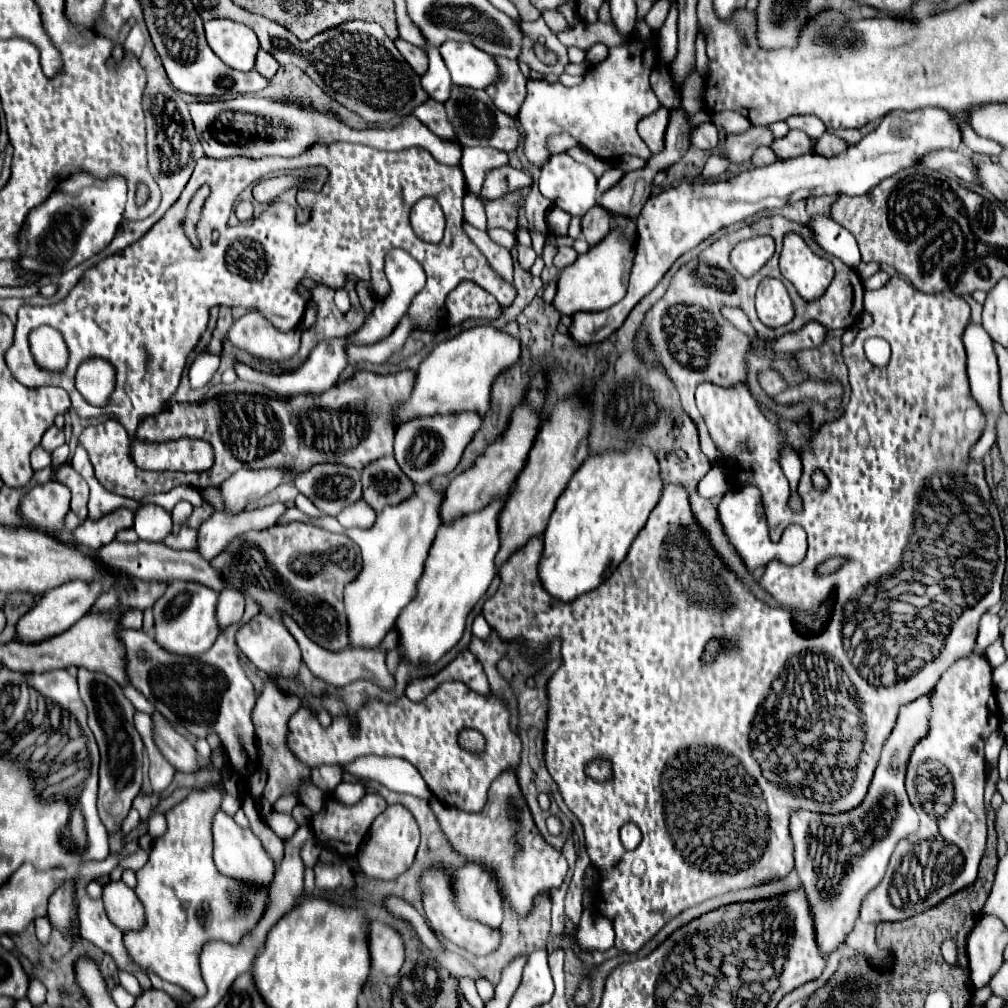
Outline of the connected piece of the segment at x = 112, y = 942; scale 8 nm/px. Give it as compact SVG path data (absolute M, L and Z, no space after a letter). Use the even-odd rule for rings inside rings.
M84 893L80 895L80 935L86 941L100 947L102 951L106 951L108 955L112 955L120 969L126 969L132 975L136 975L142 989L152 987L150 979L142 975L140 969L132 967L132 961L122 945L122 931L116 929L116 925L108 919L108 915L104 913L102 901L92 901L84 897Z

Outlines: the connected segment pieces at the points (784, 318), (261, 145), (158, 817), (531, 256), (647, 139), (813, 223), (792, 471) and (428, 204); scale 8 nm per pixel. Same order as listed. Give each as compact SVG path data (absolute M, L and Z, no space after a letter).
M766 277L760 281L756 291L756 311L762 323L778 327L794 317L792 301L780 279Z
M238 95L230 101L196 101L188 103L196 135L202 143L202 149L208 157L234 157L234 155L248 155L248 157L264 157L264 155L282 155L294 157L300 155L308 145L318 141L334 143L334 141L352 141L364 143L384 151L400 151L404 147L428 147L438 163L452 163L456 165L462 157L462 147L454 141L444 141L436 137L426 125L422 125L414 115L406 115L396 127L380 129L354 129L344 125L338 119L330 119L326 113L316 111L308 105L296 103L278 103L274 99L264 99L258 95Z
M156 813L152 819L150 819L150 829L148 829L148 833L156 839L156 837L160 837L160 835L164 835L166 833L166 817L162 815L162 813Z
M522 245L518 247L518 263L524 271L530 271L534 259L536 259L536 253L532 251L532 247L522 247Z
M660 105L652 115L644 117L638 123L638 133L652 153L662 151L664 131L666 131L666 109L664 109L664 105Z
M814 215L808 221L808 229L814 235L814 241L826 251L848 263L850 267L860 265L860 251L854 235L850 235L840 223L836 223L830 215Z
M786 447L786 449L782 451L780 465L782 465L782 469L784 469L784 475L788 477L790 485L796 485L796 483L798 483L798 479L800 479L800 473L802 473L802 465L800 465L798 453Z
M424 197L413 206L410 223L414 233L427 236L427 242L440 243L444 236L444 213L432 197Z

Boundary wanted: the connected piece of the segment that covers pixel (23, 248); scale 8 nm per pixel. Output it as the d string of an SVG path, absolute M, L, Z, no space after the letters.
M78 171L62 179L52 195L28 213L20 229L18 267L40 275L62 275L100 253L116 233L126 207L126 193L126 179L120 175L94 179L92 173Z

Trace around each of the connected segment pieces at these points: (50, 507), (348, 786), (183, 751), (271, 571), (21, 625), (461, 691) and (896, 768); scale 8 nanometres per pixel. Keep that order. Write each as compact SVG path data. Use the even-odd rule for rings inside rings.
M58 481L36 485L20 505L20 513L28 519L30 527L50 531L62 539L68 539L66 535L62 535L60 529L68 509L70 509L70 489Z
M360 781L342 782L332 791L332 797L336 797L336 801L340 801L342 805L356 805L364 793L366 789Z
M154 711L150 717L154 721L154 743L164 755L164 759L178 771L186 771L186 773L198 771L200 765L194 745L182 735L178 735L174 727L168 721L164 721L164 717L158 711Z
M292 521L288 525L272 525L264 531L246 531L234 537L230 545L210 563L220 573L228 589L238 589L244 595L250 595L256 605L272 617L292 617L298 627L304 629L304 633L324 649L340 651L348 645L348 623L344 617L342 589L348 581L352 581L352 577L356 577L362 565L360 547L348 535L338 533L334 537L330 531L300 521Z
M74 581L74 583L62 585L60 589L46 591L44 595L40 595L36 599L34 607L18 619L18 623L16 623L16 641L22 641L24 645L36 645L40 641L46 641L46 639L54 637L54 635L64 633L80 617L84 617L88 613L88 609L94 605L98 595L100 595L100 585L90 585L88 587L82 581Z
M460 681L444 682L418 703L408 697L402 697L394 705L368 701L366 707L358 709L356 713L332 721L328 729L320 727L312 711L302 705L288 721L286 743L292 755L310 769L318 765L352 763L364 755L402 757L420 771L430 791L444 805L456 805L464 811L480 811L486 803L486 791L498 773L502 773L506 767L518 767L520 763L520 739L508 727L508 711L504 703L494 693L478 695ZM354 719L360 725L360 733L356 737L350 733L350 723ZM466 728L478 729L484 733L484 737L488 735L484 755L476 757L460 749L456 739L460 731Z
M930 693L900 709L896 729L884 743L880 763L862 805L840 815L824 815L804 809L790 815L790 837L794 843L796 869L812 905L816 917L816 941L820 941L820 949L824 949L824 953L832 953L844 943L858 917L860 901L884 877L896 843L918 829L918 815L904 789L904 765L908 763L912 745L924 737L928 697ZM812 829L814 855L810 855Z

